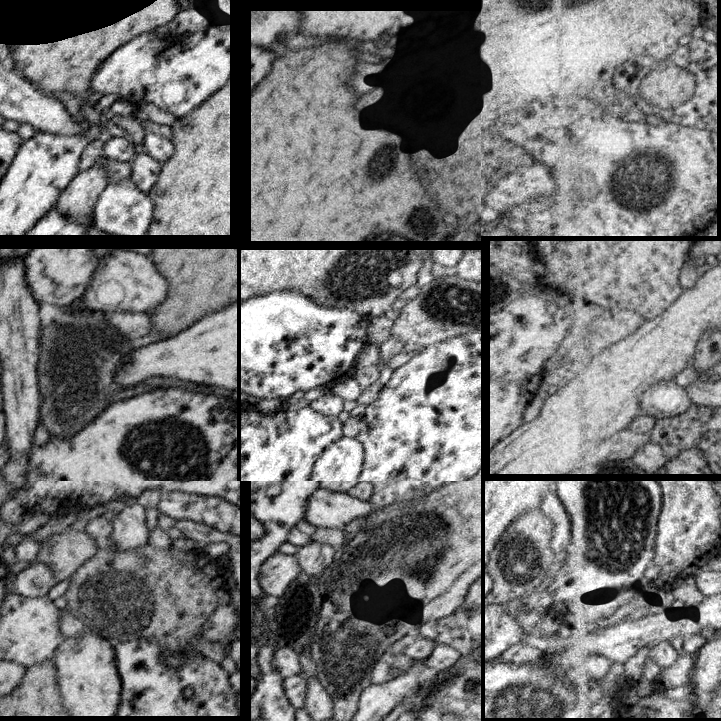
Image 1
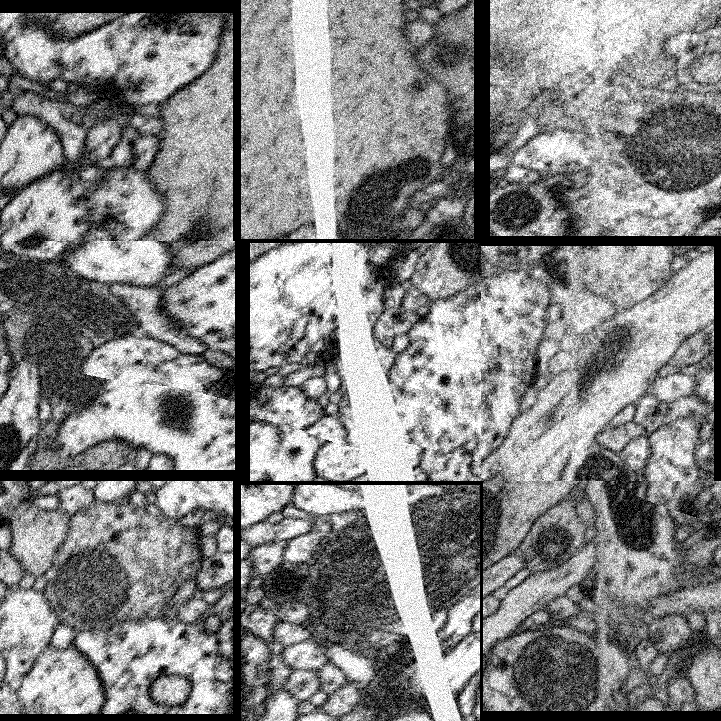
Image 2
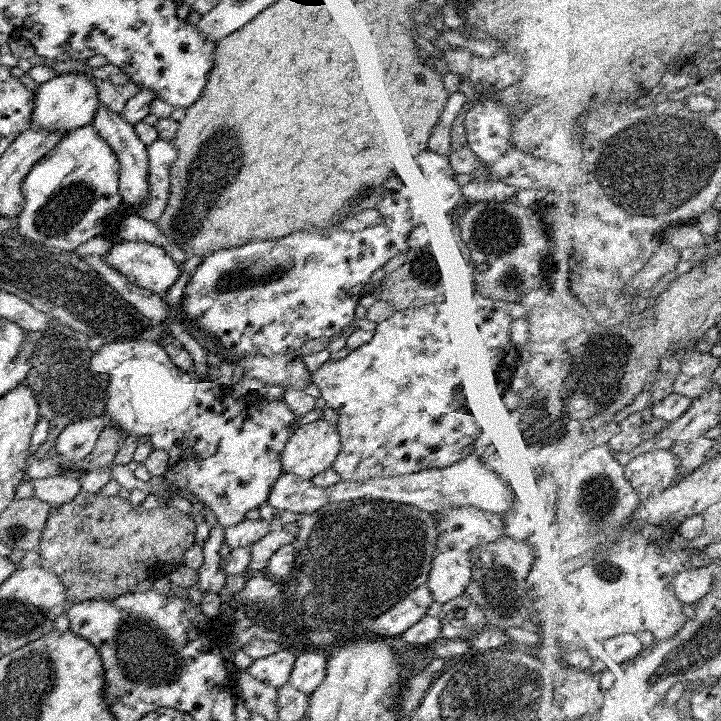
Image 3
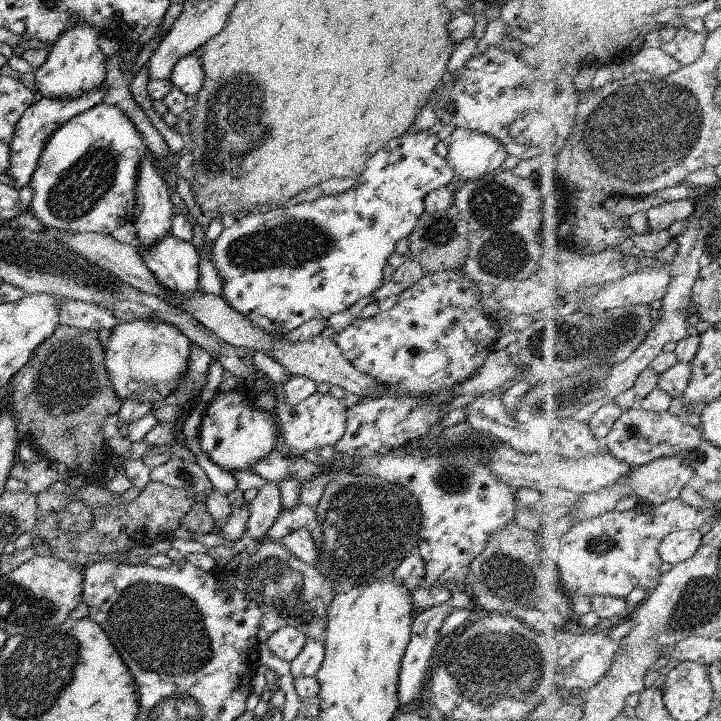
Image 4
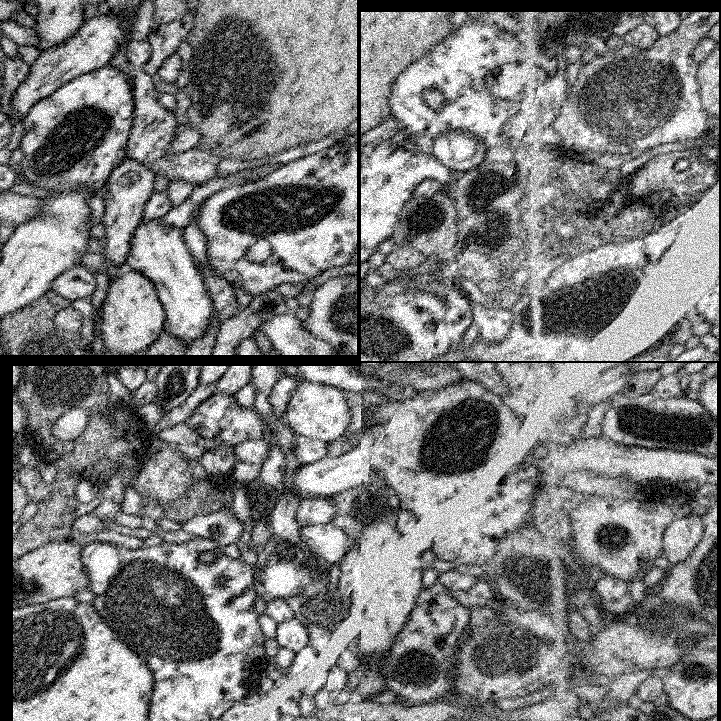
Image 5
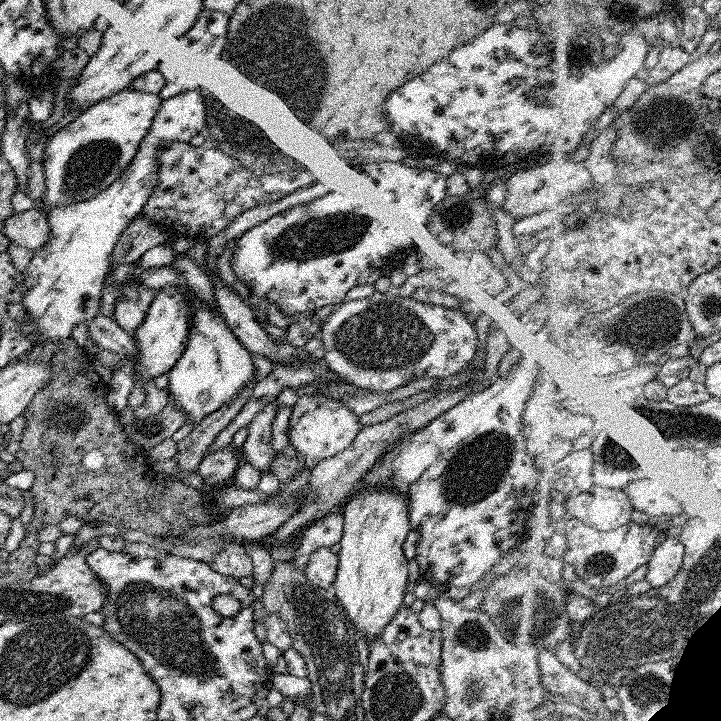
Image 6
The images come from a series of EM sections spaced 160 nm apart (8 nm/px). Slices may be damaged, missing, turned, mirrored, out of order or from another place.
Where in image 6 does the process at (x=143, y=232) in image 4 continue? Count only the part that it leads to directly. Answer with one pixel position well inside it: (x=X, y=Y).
(x=129, y=310)

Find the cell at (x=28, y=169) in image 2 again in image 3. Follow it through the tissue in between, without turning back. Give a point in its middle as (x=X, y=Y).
(x=63, y=104)

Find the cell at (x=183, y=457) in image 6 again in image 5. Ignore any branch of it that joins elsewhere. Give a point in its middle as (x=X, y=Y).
(x=264, y=307)

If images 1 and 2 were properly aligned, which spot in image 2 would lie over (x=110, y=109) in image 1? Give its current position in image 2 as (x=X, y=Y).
(x=90, y=95)

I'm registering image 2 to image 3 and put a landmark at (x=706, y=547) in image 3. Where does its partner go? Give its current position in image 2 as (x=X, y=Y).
(x=711, y=513)

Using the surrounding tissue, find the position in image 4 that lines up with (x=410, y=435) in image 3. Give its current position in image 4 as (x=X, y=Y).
(x=409, y=401)

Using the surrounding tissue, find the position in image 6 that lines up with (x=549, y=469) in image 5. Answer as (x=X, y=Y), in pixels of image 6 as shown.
(x=542, y=492)

